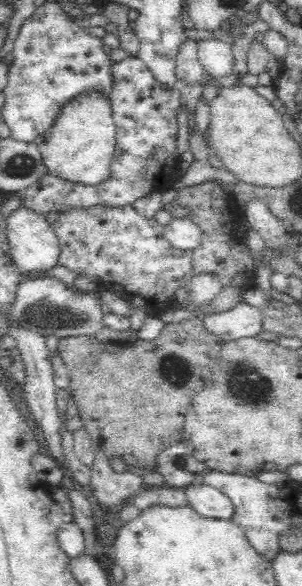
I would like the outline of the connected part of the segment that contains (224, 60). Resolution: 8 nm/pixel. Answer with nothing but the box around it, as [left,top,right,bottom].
[197,37,234,78]

